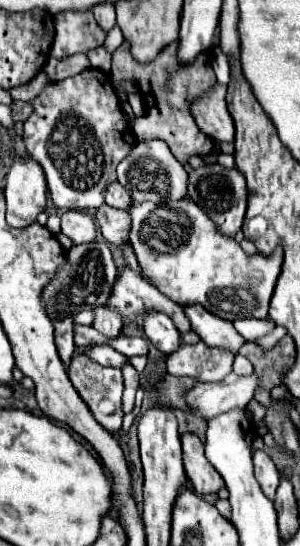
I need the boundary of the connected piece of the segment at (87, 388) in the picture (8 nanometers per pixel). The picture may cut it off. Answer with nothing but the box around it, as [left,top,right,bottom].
[68,350,122,432]

